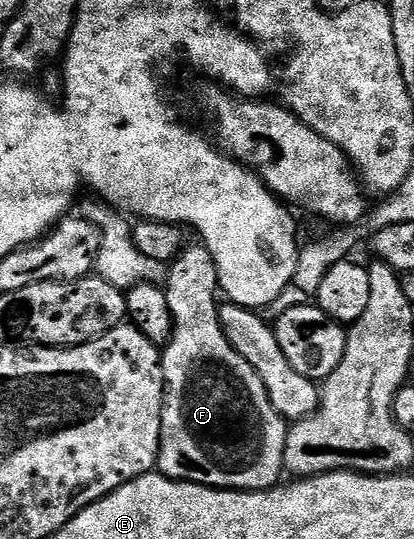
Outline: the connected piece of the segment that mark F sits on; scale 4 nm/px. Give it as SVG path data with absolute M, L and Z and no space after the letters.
M203 245L186 246L185 250L173 260L167 271L167 278L163 284L163 290L167 297L167 305L171 309L173 318L173 335L169 342L164 344L161 351L161 368L163 369L163 381L165 382L165 404L163 405L163 421L161 422L161 444L159 445L159 457L156 470L169 479L178 479L180 483L198 483L204 487L220 487L227 491L268 491L269 488L278 486L280 475L285 471L285 432L286 420L271 405L267 397L267 389L263 389L263 381L259 381L259 373L227 341L227 337L221 328L219 321L219 284L217 282L217 266L211 257L211 253Z

